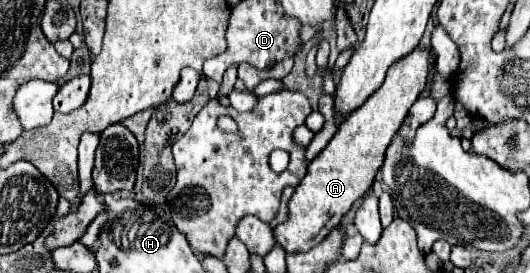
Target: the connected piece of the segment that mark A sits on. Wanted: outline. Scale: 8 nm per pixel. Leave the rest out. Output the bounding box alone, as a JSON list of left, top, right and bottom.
[274,48,434,254]

